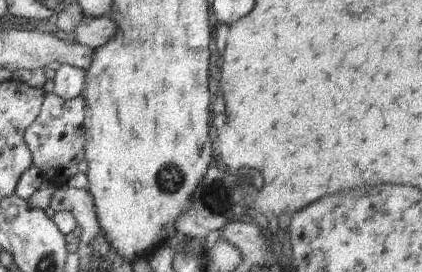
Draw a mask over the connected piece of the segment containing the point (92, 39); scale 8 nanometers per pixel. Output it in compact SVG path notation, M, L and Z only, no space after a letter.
M84 17L68 38L94 50L109 43L115 37L115 33L117 33L117 25L111 17L97 19Z

